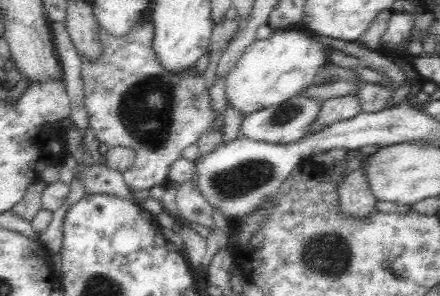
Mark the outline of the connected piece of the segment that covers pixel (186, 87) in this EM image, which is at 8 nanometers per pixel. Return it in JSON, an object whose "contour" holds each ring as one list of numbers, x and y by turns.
{"contour":[[147,22,145,24,135,25,129,34,123,37,113,37,109,36,109,34,100,31,101,35,101,48,103,48,103,53,101,53,101,57,97,60,89,60,82,59,83,67,81,69,81,74,83,74,83,84,84,84,84,105,86,107,86,112,88,115,88,122,91,131,93,131,93,137,97,140,99,145,107,145,107,147,113,146,125,146,129,149,133,149,136,153,135,161,133,165,128,170,122,172,124,175,125,183,128,187,137,188,137,189,149,189,154,185,165,185,168,181,167,174,169,171,169,167,171,167,171,163,176,159,179,159,181,156,181,151,185,149,185,147,189,147,189,145,193,145,193,143,197,144,199,138,203,133,215,123,215,119,217,119,217,110,213,108,212,98,210,95,210,88,207,87,207,81,205,80,205,76,203,72,199,72,197,70,197,66,193,64,191,67,178,71,171,72,161,64,159,61,159,56,157,56,157,52,155,52,155,48,153,48,153,38,154,38,154,28,151,22]]}

